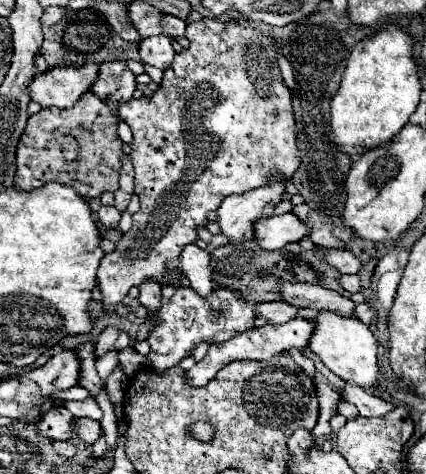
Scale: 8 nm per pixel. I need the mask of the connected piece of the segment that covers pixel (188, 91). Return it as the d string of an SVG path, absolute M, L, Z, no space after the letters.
M201 20L187 24L187 32L185 32L187 40L189 40L189 48L185 48L183 52L179 52L175 56L175 60L171 62L171 66L165 70L165 76L159 84L159 88L151 94L151 96L143 96L139 100L127 100L125 104L121 104L119 108L119 116L121 120L125 120L129 124L129 128L133 130L133 142L131 142L131 156L133 156L133 168L135 168L135 194L141 200L141 210L137 214L133 214L133 228L129 232L125 232L121 236L121 240L117 242L115 250L105 254L99 270L97 270L97 284L101 288L101 306L117 306L129 292L129 288L139 286L145 278L155 278L157 282L165 284L163 274L169 268L177 268L179 266L179 254L181 248L185 244L191 244L197 240L195 228L197 226L205 226L207 224L207 212L209 210L217 210L219 204L223 202L225 196L229 194L243 194L249 192L253 188L259 186L267 186L269 182L277 180L277 178L291 178L291 174L297 170L299 166L299 152L295 146L295 118L293 118L293 108L291 108L291 94L283 82L283 76L275 64L277 58L277 46L273 44L273 40L269 36L265 36L263 32L259 32L257 28L253 28L247 20L237 20L237 22L227 22L227 28L221 34L213 34Z

